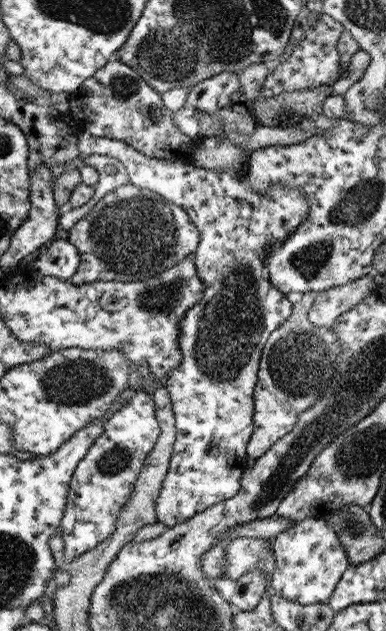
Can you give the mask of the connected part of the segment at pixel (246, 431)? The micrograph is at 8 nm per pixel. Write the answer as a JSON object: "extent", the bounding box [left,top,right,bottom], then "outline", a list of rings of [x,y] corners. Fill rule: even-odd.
{"extent":[78,131,310,528],"outline":[[[81,131],[78,150],[86,156],[108,155],[118,159],[129,175],[129,182],[140,188],[156,192],[171,203],[181,206],[196,225],[200,233],[198,248],[193,252],[198,277],[204,283],[204,292],[198,304],[186,312],[178,322],[178,343],[182,351],[182,364],[174,368],[166,380],[166,387],[172,399],[176,440],[173,446],[170,466],[162,482],[160,496],[156,498],[157,524],[172,528],[189,517],[198,515],[214,504],[228,500],[240,490],[240,478],[244,474],[248,456],[246,446],[254,432],[253,392],[258,380],[257,374],[262,350],[271,332],[280,328],[292,315],[293,304],[270,283],[266,275],[266,248],[274,242],[284,242],[296,228],[306,220],[310,205],[302,187],[288,187],[270,183],[266,193],[251,197],[248,192],[249,164],[239,170],[215,172],[184,161],[158,159],[142,154],[122,140],[92,136]]]}

